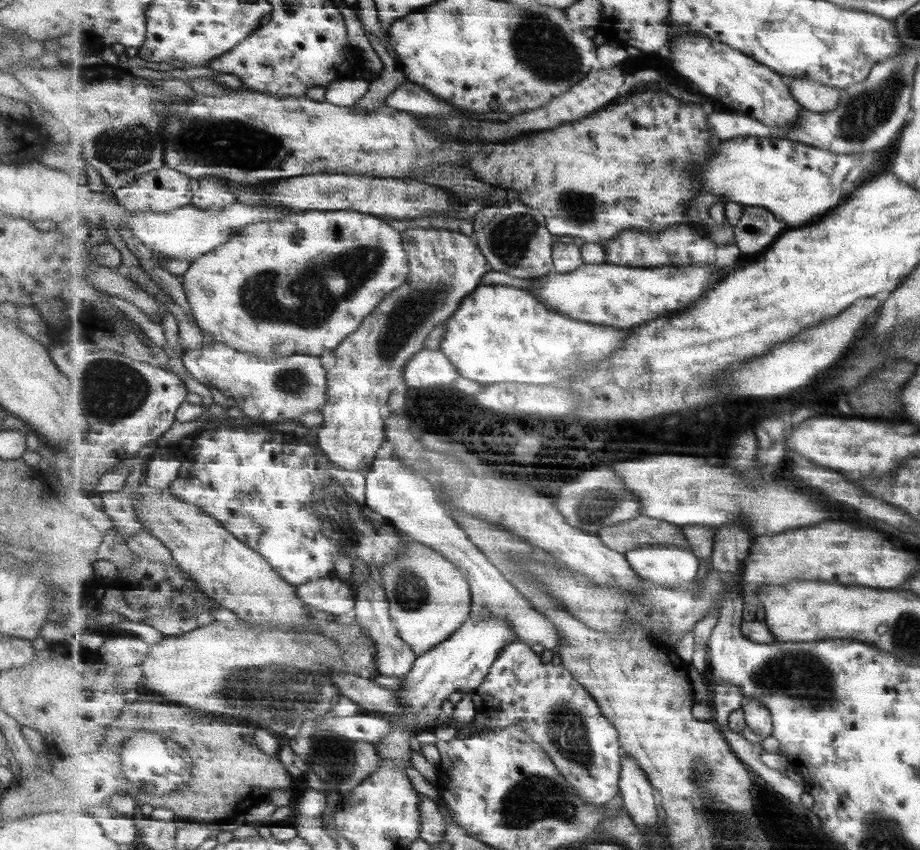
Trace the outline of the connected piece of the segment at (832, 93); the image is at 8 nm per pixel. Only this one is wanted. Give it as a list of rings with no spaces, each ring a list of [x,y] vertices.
[[[787,78],[792,95],[805,109],[816,113],[834,111],[840,103],[842,90],[809,79]]]

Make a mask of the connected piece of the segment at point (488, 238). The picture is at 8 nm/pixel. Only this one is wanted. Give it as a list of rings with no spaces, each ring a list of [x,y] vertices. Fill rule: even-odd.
[[[513,200],[510,203],[477,207],[474,210],[473,237],[478,241],[492,270],[515,278],[538,279],[555,272],[553,234],[547,226],[547,217],[529,205]]]

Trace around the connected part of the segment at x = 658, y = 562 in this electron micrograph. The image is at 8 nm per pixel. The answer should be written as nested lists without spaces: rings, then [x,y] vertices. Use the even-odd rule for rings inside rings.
[[[643,545],[627,551],[626,558],[641,579],[666,587],[690,587],[701,570],[693,551],[679,545]]]

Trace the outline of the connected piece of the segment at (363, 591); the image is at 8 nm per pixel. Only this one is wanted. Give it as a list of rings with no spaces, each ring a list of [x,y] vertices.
[[[373,578],[357,586],[353,583],[356,595],[356,622],[358,622],[364,633],[374,642],[376,646],[376,670],[374,673],[383,676],[396,676],[402,679],[412,668],[418,657],[413,649],[398,635],[396,622],[390,614],[390,603],[388,602],[386,590]]]

